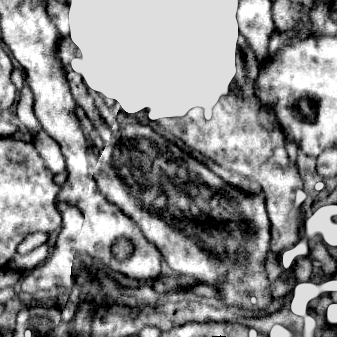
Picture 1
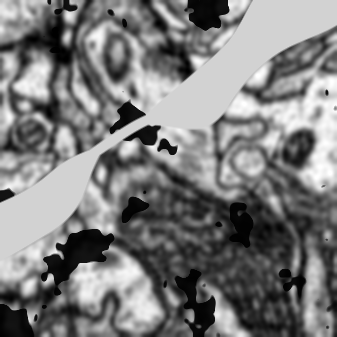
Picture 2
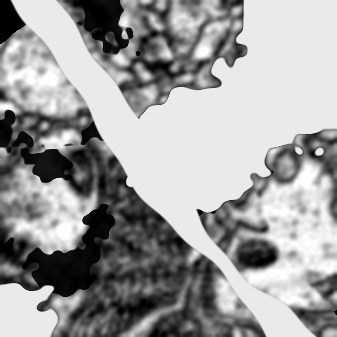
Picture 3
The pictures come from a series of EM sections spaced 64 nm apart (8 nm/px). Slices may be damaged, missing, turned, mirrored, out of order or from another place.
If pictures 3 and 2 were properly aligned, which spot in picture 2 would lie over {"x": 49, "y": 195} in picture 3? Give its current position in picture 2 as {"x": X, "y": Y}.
{"x": 107, "y": 299}

